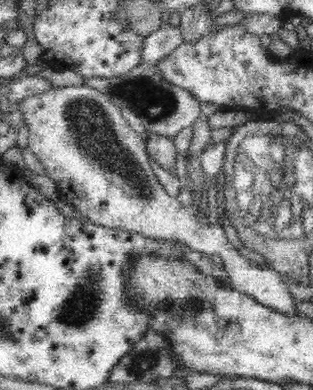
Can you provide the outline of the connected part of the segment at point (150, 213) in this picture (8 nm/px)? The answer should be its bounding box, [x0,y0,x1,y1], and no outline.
[18,85,296,312]

